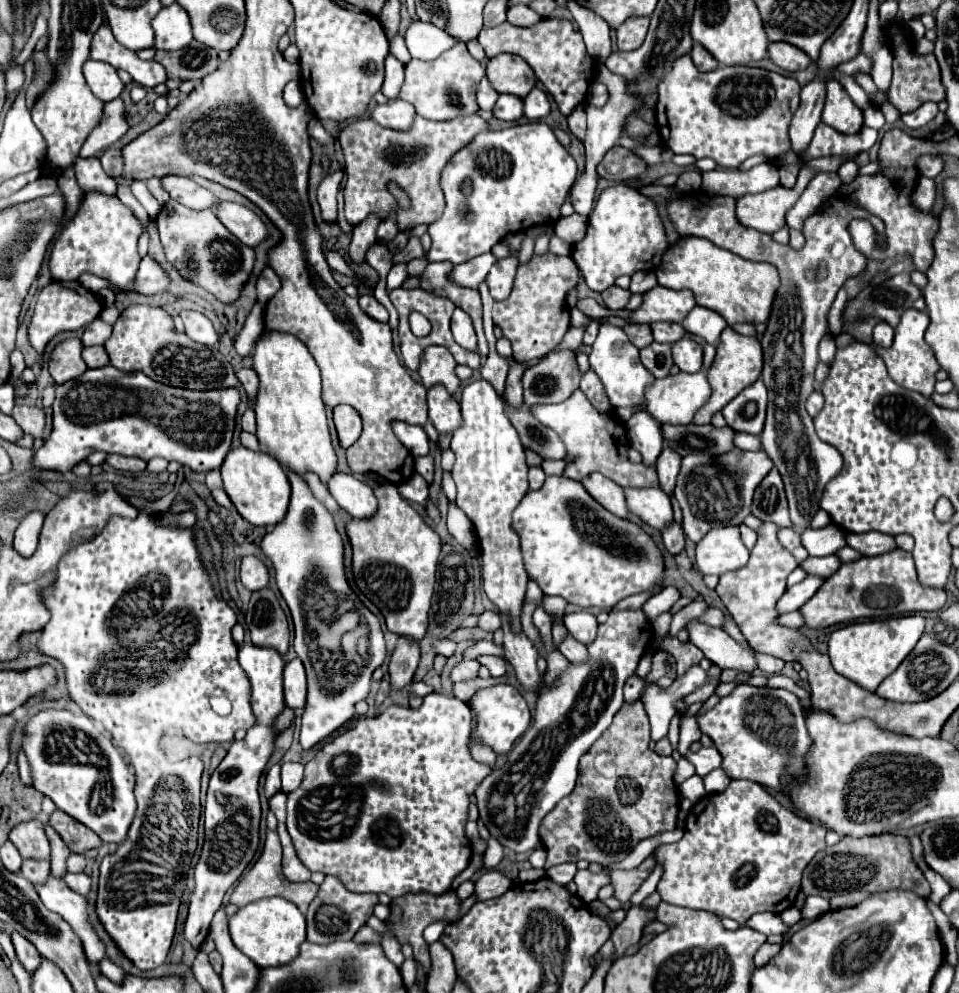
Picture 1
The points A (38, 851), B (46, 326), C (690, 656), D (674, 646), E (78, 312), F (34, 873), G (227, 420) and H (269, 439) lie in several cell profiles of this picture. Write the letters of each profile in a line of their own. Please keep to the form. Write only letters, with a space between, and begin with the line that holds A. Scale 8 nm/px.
A
B E
C D
F
G
H

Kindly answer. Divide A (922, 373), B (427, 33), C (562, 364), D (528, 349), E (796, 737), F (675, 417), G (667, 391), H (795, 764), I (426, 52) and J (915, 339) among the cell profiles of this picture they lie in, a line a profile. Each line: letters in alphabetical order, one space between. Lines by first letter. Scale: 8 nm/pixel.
A J
B I
C
D
E H
F G

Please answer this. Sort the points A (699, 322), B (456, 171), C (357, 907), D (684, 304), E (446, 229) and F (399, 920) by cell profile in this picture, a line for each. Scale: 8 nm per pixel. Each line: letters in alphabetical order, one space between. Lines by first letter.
A
B E
C
D
F

